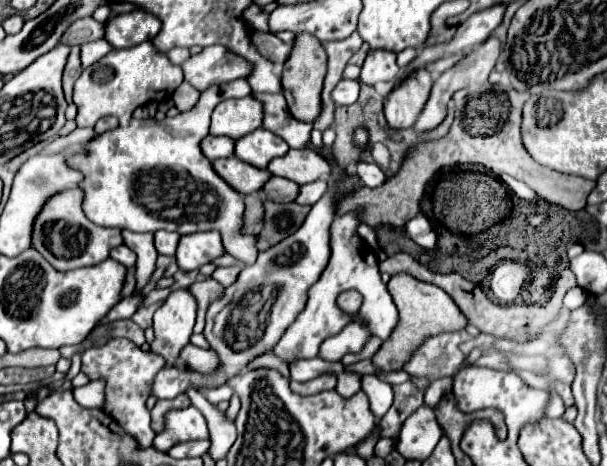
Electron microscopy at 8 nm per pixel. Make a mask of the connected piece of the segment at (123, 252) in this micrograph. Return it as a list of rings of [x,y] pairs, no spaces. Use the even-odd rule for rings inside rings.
[[[125,244],[113,248],[111,250],[111,258],[121,262],[125,268],[133,268],[135,266],[135,252],[131,252],[131,248],[127,248]]]

